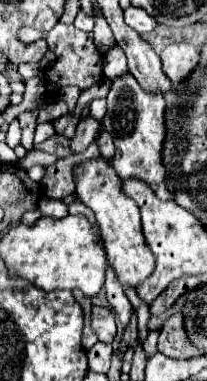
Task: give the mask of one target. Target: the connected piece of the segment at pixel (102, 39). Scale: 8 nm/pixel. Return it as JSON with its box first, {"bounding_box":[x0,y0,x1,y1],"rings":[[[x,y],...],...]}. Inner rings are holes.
{"bounding_box":[93,16,115,54],"rings":[[[95,16],[93,34],[95,34],[95,46],[101,50],[101,54],[109,52],[109,48],[115,44],[113,34],[109,32],[109,26],[107,26],[107,22],[105,22],[103,16]]]}

